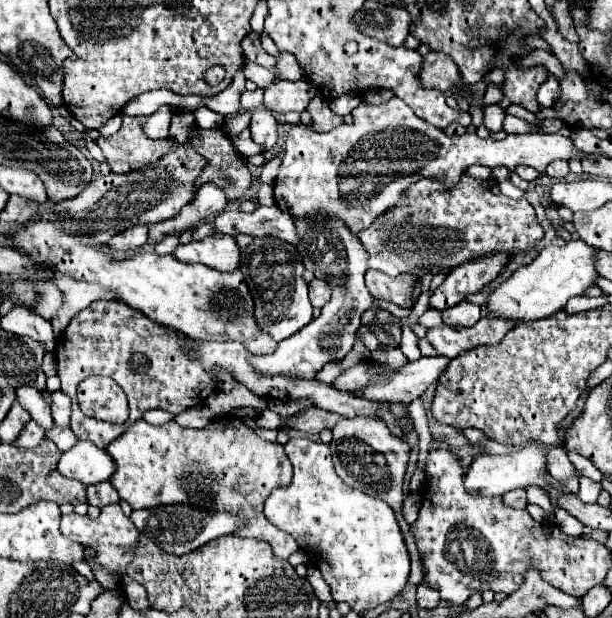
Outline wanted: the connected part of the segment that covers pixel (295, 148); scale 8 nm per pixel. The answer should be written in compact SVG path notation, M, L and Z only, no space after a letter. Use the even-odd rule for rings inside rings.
M392 97L380 105L358 105L352 125L342 123L328 133L314 133L310 127L292 125L274 183L274 199L276 205L294 219L322 213L328 219L342 221L354 235L360 235L374 219L390 207L400 205L406 189L418 179L434 179L446 189L452 189L474 163L490 169L504 165L510 171L518 165L530 165L544 173L550 161L570 161L574 155L582 159L586 153L578 151L572 141L562 135L508 135L504 141L494 141L492 137L480 139L476 133L448 137L442 129L416 117L404 101Z

